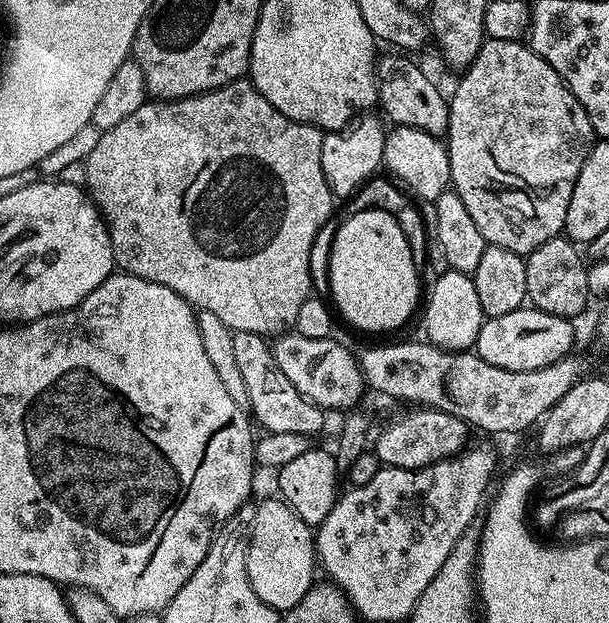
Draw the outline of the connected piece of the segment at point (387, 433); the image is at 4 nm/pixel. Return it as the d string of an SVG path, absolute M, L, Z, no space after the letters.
M421 406L416 410L420 411L408 411L405 415L390 420L381 429L380 436L375 436L374 454L381 464L406 469L429 467L440 459L451 459L453 455L460 454L466 447L469 442L467 441L468 432L470 432L468 423L434 407Z

